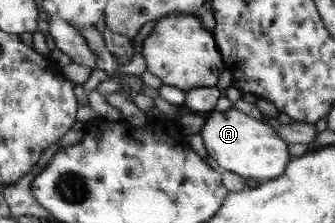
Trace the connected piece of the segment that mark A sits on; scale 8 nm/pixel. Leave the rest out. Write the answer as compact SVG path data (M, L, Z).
M231 108L224 112L214 110L205 118L199 133L211 156L221 170L227 170L242 178L259 181L282 176L291 161L287 141L283 140L271 125Z

